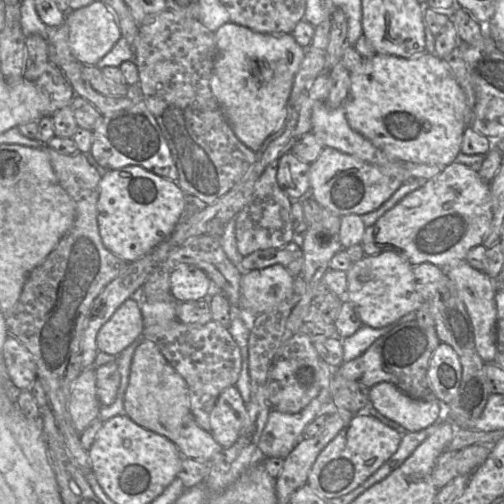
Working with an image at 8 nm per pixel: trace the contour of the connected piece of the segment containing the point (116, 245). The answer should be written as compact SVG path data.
M139 165L108 170L101 177L97 202L97 220L103 244L126 262L146 255L174 231L185 207L185 194L177 181Z

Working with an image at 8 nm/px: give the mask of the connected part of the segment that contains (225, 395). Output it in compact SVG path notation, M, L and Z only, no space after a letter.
M236 386L224 389L210 413L211 434L223 448L231 446L247 425L247 407Z

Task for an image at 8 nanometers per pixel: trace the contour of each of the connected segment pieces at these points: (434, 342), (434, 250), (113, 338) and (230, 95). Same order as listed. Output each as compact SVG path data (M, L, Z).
M416 320L406 322L379 337L362 355L343 362L333 371L368 388L380 382L389 382L411 398L436 402L439 405L440 401L427 378L430 358L439 344L434 327L421 327Z
M454 161L453 163L442 168L441 172L427 180L421 187L406 195L399 201L393 208L388 210L382 215L374 225L366 227L361 245L363 247L365 256L372 256L380 254L385 251L395 251L402 255L413 267L418 264L429 262L439 266L442 269L457 265L459 262L464 261L467 253L475 246L482 244L487 232L489 231L492 222L492 195L490 185L484 181L477 170L469 166Z
M128 298L100 328L96 344L100 352L118 356L143 335L144 324L139 304Z
M228 22L215 32L216 58L210 88L236 137L256 153L263 142L273 134L285 119L285 109L294 77L303 61L306 49L300 46L291 33L271 35L254 32Z

